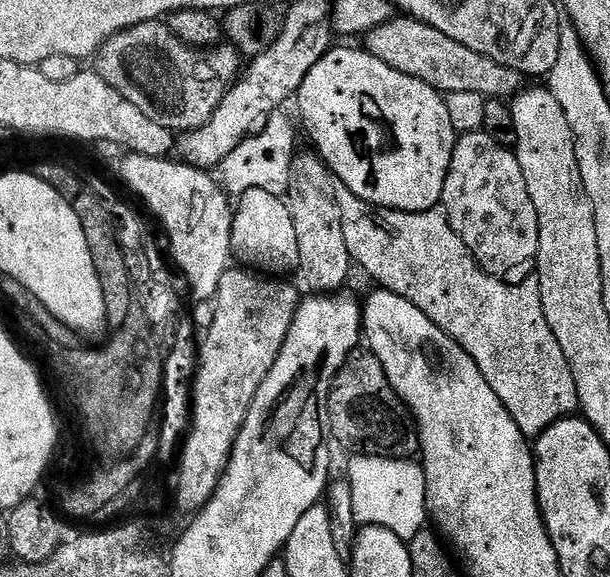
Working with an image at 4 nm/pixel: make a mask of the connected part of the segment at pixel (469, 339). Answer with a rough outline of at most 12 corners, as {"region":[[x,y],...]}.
{"region":[[342,191],[350,261],[411,302],[515,423],[578,411],[537,283],[478,268],[440,207]]}

